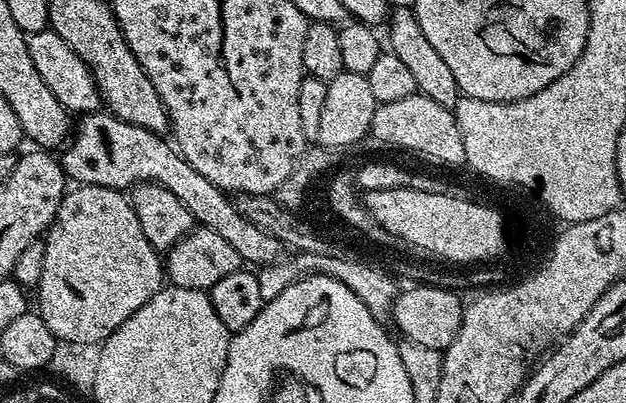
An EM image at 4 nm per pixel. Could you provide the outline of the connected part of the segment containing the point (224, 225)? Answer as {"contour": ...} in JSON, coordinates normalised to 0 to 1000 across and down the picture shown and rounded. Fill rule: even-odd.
{"contour":[[[163,270],[133,283],[126,295],[131,298],[126,305],[123,298],[115,342],[104,357],[97,377],[101,385],[96,385],[101,424],[120,457],[184,469],[208,469],[216,459],[262,464],[281,479],[281,489],[288,489],[288,499],[300,509],[321,561],[339,568],[339,578],[351,578],[351,588],[358,588],[358,598],[364,598],[364,608],[371,608],[371,618],[383,628],[388,655],[411,658],[420,667],[444,653],[442,643],[454,625],[450,600],[435,578],[406,558],[396,538],[387,536],[379,524],[372,491],[339,459],[332,439],[319,439],[319,429],[307,419],[307,409],[270,342],[224,310],[187,295]]]}

